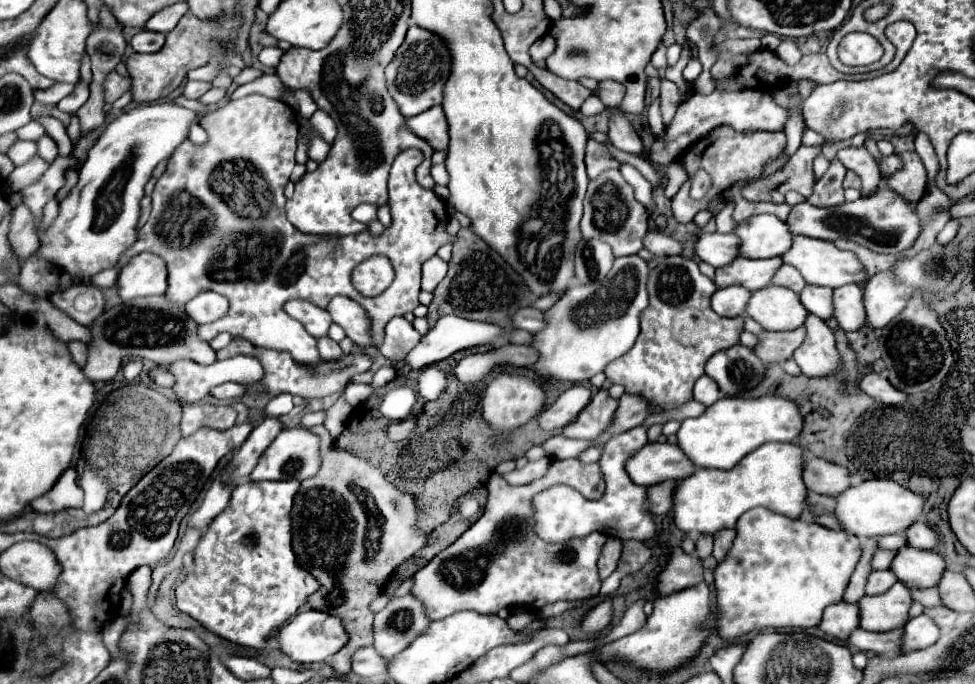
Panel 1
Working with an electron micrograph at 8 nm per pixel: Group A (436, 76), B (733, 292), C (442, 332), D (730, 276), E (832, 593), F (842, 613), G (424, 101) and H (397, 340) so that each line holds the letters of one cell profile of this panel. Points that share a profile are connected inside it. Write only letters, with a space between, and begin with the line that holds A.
A G
B
C
D
E
F
H

